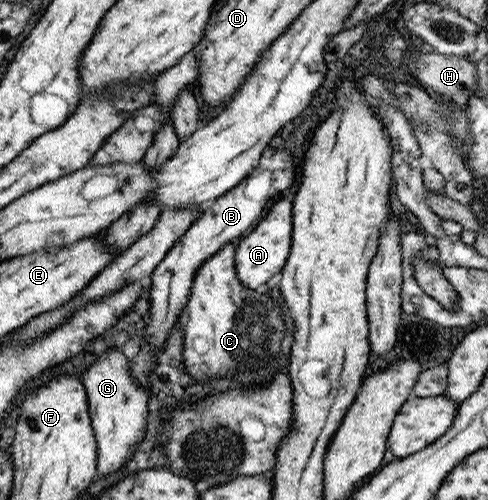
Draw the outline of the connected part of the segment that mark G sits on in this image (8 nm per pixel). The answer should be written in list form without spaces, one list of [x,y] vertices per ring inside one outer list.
[[[112,348],[112,352],[107,350],[101,354],[81,379],[87,392],[90,418],[98,447],[97,476],[109,476],[117,472],[120,466],[134,457],[146,436],[149,393],[131,376],[129,362],[122,349]]]

